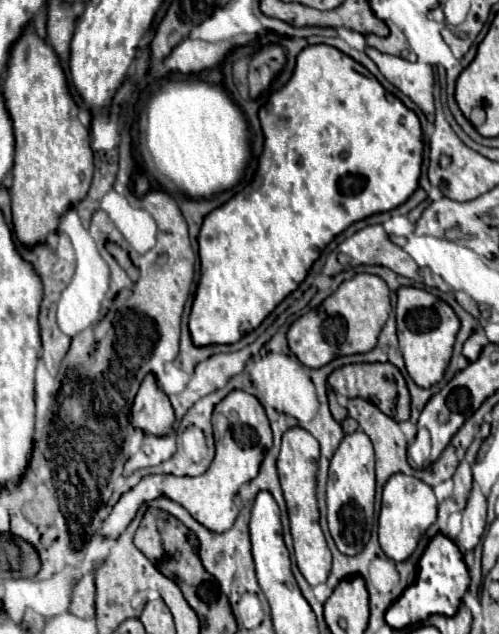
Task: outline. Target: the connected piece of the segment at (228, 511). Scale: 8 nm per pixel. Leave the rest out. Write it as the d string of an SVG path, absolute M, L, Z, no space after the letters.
M232 391L228 393L218 405L216 413L222 413L228 419L228 431L226 435L216 433L216 457L208 471L200 477L176 477L176 475L146 475L136 487L132 487L128 493L124 493L118 503L114 505L112 513L106 517L100 535L108 539L118 539L124 529L134 519L138 507L144 501L158 499L162 495L170 497L172 501L180 503L200 525L214 533L224 533L234 525L234 519L238 515L238 505L234 505L234 499L238 495L240 485L252 481L258 475L260 463L264 459L264 453L272 445L272 429L268 423L268 417L260 405L260 401L246 393L246 391Z

